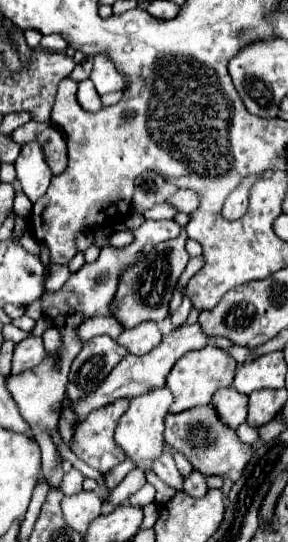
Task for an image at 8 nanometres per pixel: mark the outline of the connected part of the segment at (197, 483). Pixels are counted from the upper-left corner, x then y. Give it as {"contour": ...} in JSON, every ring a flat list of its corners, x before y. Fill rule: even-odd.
{"contour":[[192,469,192,473,184,477,184,487,182,487,182,491,188,493,190,497,200,497,200,495,204,495,204,493,208,491,206,481,204,481,204,475,202,475,200,471]]}

